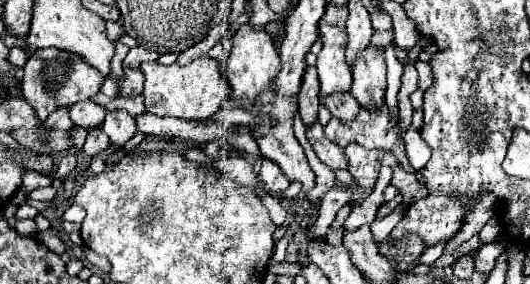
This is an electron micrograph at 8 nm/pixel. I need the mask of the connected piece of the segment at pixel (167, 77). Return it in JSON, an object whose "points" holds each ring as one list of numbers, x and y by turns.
{"points":[[198,57,196,61,180,67,176,63,172,65,160,65,160,63,142,63,140,71,144,73,144,105,146,111,160,117,190,117,190,119,208,119,212,117,222,101,230,97,230,85,224,79,220,71,220,63,214,57]]}

